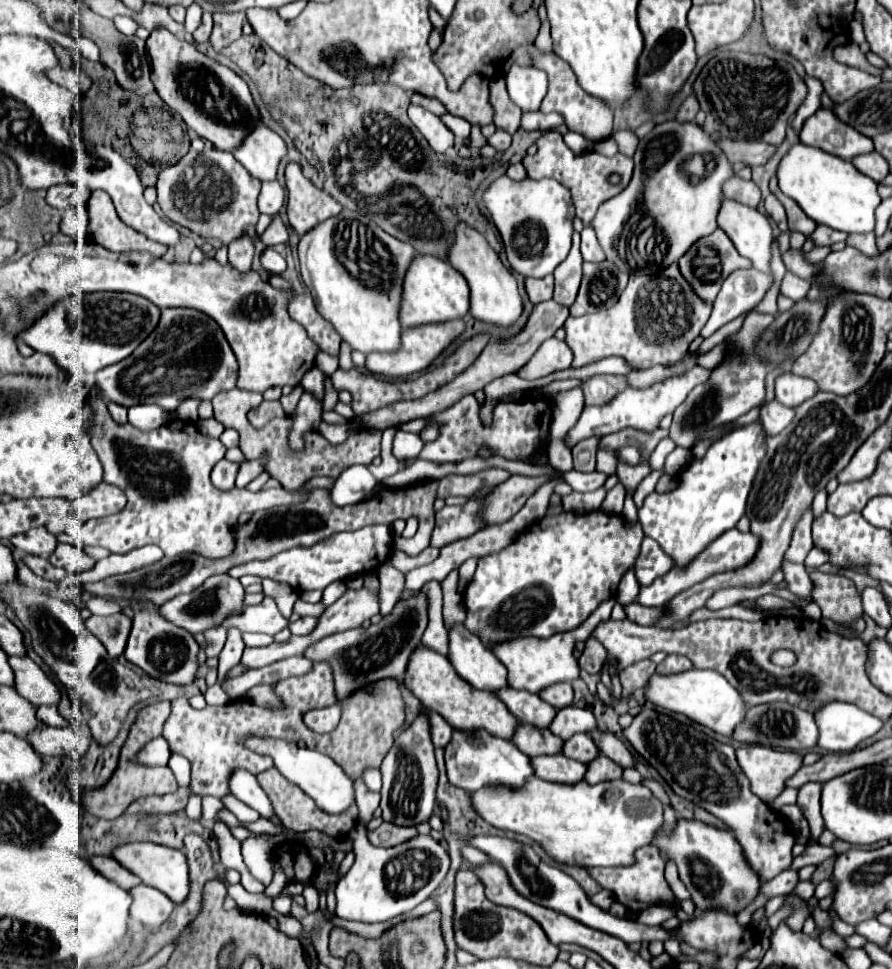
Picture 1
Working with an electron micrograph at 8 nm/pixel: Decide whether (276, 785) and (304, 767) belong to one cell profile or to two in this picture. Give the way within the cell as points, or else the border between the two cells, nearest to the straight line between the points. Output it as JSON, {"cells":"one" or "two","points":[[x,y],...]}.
{"cells":"two","points":[[273,767],[274,770],[278,771],[278,774],[281,774],[287,781],[290,781],[290,784],[301,788],[303,792]]}

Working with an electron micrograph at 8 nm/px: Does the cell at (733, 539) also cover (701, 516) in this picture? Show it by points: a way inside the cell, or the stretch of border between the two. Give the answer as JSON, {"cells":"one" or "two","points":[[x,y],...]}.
{"cells":"two","points":[[676,566],[679,568],[688,565],[717,537],[726,533],[729,529],[735,528]]}

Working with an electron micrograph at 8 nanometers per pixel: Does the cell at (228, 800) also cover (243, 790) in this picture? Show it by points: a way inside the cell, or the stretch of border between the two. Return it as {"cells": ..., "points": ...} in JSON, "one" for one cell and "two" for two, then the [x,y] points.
{"cells":"two","points":[[230,794],[233,794],[239,801],[257,811],[261,818]]}

